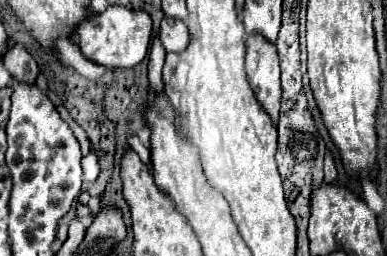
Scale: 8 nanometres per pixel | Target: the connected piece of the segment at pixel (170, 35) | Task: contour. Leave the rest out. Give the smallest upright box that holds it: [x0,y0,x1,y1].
[158,18,190,52]

